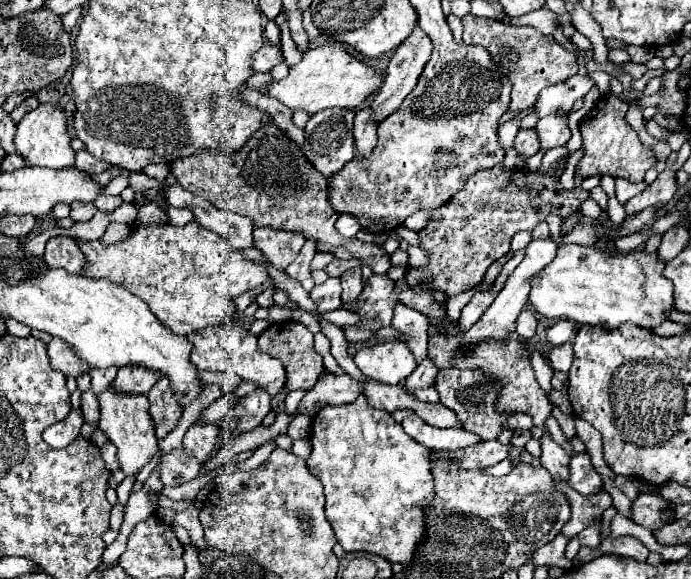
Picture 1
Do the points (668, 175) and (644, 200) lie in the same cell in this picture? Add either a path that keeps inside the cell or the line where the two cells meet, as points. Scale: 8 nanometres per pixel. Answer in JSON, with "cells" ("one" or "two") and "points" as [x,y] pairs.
{"cells":"one","points":[[654,188]]}

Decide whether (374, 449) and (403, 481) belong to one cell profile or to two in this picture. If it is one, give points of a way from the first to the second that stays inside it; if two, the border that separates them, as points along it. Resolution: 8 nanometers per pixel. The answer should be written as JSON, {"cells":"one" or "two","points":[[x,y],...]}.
{"cells":"one","points":[[391,464]]}

